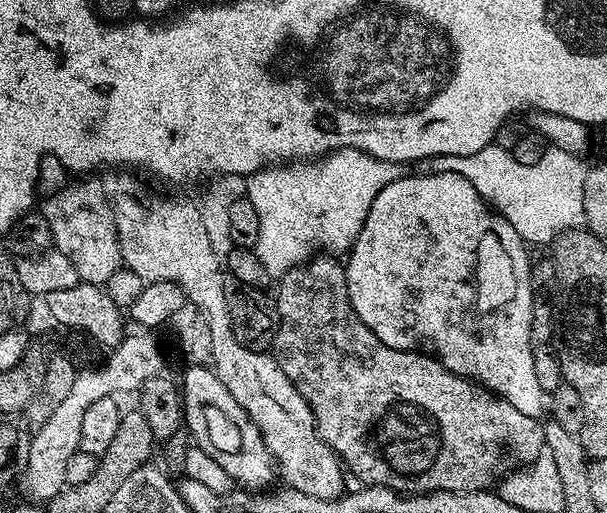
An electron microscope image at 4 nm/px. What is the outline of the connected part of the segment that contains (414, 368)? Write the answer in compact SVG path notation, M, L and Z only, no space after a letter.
M320 253L309 259L307 263L291 267L285 275L279 276L280 288L274 291L274 298L280 324L270 351L278 361L282 373L286 373L286 377L290 377L290 381L296 386L298 393L302 393L302 397L310 405L316 418L316 431L320 435L320 439L336 454L336 458L340 460L341 464L349 472L352 470L361 479L359 481L361 484L389 487L391 491L406 495L425 495L428 491L486 491L495 488L498 480L508 472L527 467L529 463L535 463L538 453L545 450L544 423L540 419L526 417L526 413L514 409L514 405L510 405L510 401L501 399L499 395L488 391L478 383L473 383L471 379L464 379L460 375L450 373L450 369L446 369L431 355L425 355L419 350L394 349L390 345L378 341L378 337L374 337L372 330L354 313L346 289L345 264L341 260L339 263L336 259L339 258L328 253Z

